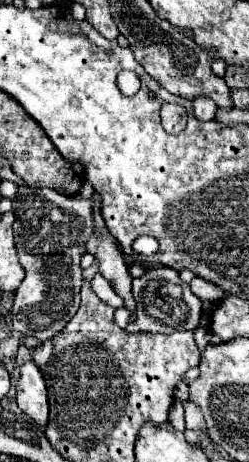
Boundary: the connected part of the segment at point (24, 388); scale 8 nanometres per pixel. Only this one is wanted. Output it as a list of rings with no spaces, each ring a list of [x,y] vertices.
[[[28,361],[20,367],[20,379],[16,383],[16,403],[22,413],[38,425],[48,423],[48,391],[44,377],[34,361]]]

